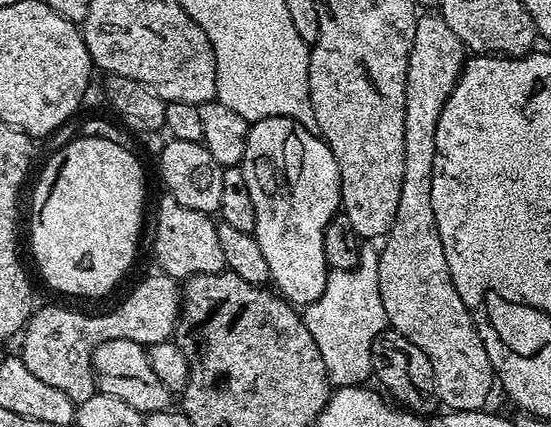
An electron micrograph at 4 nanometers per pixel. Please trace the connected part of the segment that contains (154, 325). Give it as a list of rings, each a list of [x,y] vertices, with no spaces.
[[[163,274],[148,276],[113,312],[100,312],[97,316],[91,316],[88,312],[75,312],[72,308],[40,308],[37,307],[24,326],[18,355],[21,362],[39,378],[46,382],[46,386],[54,386],[54,390],[62,390],[77,405],[86,402],[98,391],[96,386],[96,374],[92,370],[92,355],[97,346],[102,342],[111,340],[129,340],[145,346],[151,346],[169,339],[175,333],[176,321],[179,320],[182,311],[182,288],[172,277]]]

